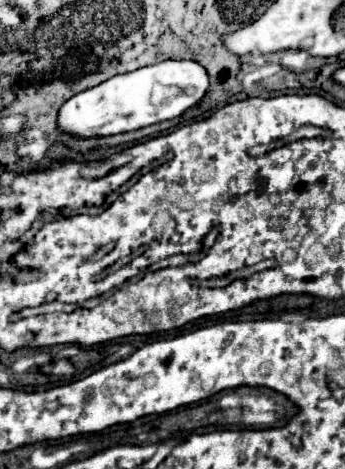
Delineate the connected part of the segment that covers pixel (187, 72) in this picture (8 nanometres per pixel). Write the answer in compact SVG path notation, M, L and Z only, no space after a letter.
M165 60L153 66L137 68L133 72L117 74L101 82L99 86L69 98L59 108L57 130L83 140L133 132L181 116L187 108L191 108L205 96L207 88L209 88L209 76L199 62Z

